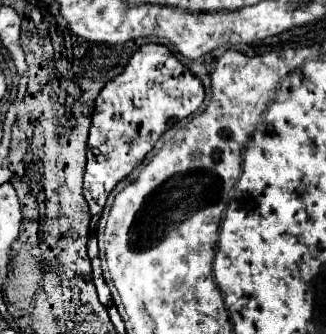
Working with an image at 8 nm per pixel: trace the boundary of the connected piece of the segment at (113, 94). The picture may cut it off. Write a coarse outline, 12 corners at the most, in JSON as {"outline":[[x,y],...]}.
{"outline":[[165,46],[95,100],[83,194],[99,214],[169,120],[203,104]]}

